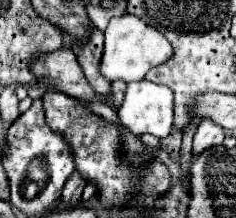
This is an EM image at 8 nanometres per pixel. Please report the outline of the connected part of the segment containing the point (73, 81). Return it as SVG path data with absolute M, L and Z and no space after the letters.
M58 49L48 55L42 55L34 59L30 67L38 79L48 77L48 81L66 95L72 95L82 101L98 101L98 93L84 77L82 67L78 65L72 49Z

